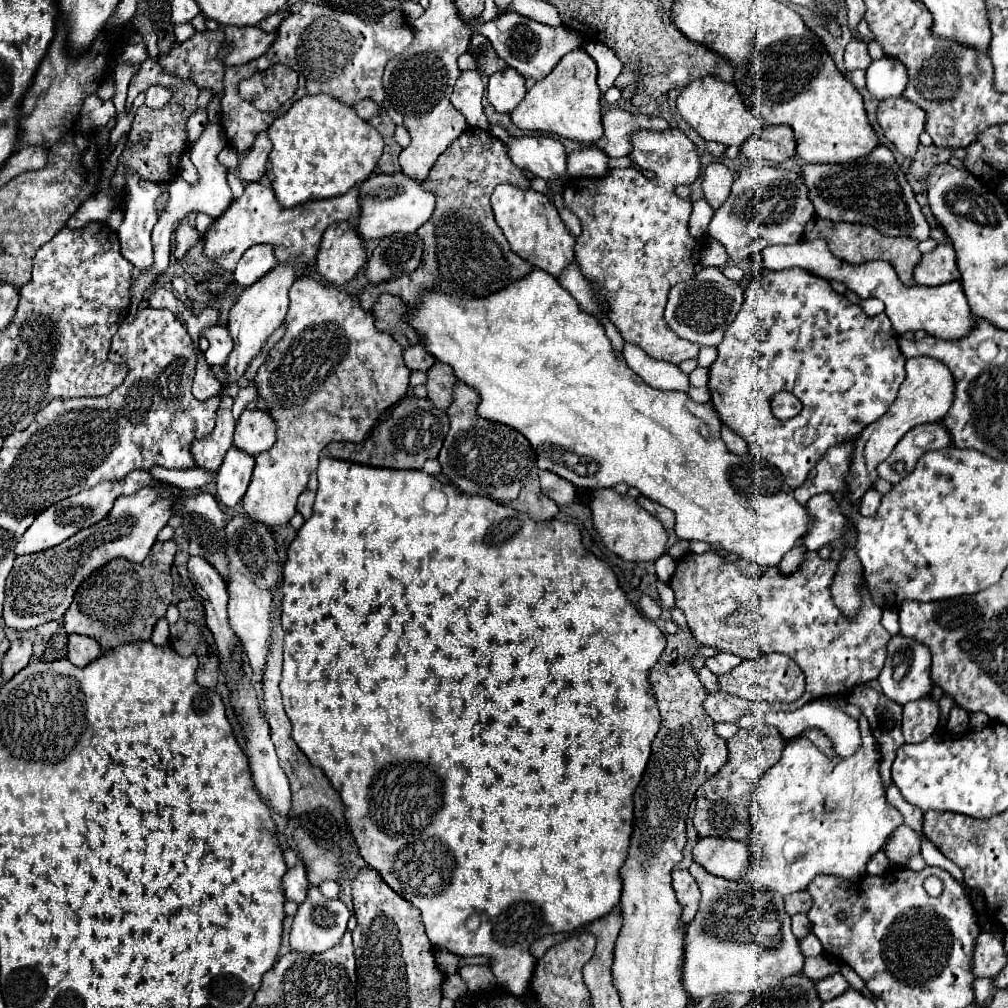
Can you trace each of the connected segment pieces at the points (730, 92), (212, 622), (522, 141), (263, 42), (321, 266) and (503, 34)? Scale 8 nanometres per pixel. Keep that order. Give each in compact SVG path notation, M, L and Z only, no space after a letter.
M704 77L696 79L678 95L676 109L682 115L682 119L706 141L718 141L722 145L742 145L748 137L758 133L764 127L764 121L760 117L754 117L750 109L740 99L740 93L732 83L722 83L716 77Z
M190 557L188 563L188 575L190 581L196 585L196 593L204 599L206 607L206 621L208 629L214 633L218 651L222 661L232 661L236 651L234 645L238 641L236 633L228 625L226 617L226 603L228 603L228 591L226 591L226 581L218 571L202 557Z
M510 137L504 141L508 153L520 169L532 171L542 179L568 179L564 145L554 137Z
M226 27L226 55L222 49L220 59L224 59L226 65L248 63L266 53L266 49L274 43L274 37L276 33L266 33L260 27Z
M350 223L330 225L316 255L318 275L328 283L344 285L354 279L364 263L364 241L358 237L356 229Z
M506 11L504 15L484 23L480 27L480 33L490 39L494 51L500 59L504 59L510 67L520 71L524 77L532 77L534 81L540 81L552 73L556 63L576 47L580 47L582 39L578 33L566 29L566 27L550 27L544 23L538 23L534 19L528 19L516 11Z

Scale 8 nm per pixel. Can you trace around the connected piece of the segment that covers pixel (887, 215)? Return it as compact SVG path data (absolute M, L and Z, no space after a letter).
M878 145L866 157L848 163L804 163L794 157L800 167L804 185L808 187L810 201L820 217L844 223L872 225L888 237L914 237L916 241L926 241L930 237L930 227L914 199L912 187L908 185L904 173L894 161L888 147Z

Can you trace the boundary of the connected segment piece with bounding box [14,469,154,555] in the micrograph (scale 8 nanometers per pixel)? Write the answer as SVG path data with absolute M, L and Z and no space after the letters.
M136 469L136 471L130 471L122 481L98 483L98 485L90 487L88 491L80 491L80 493L74 495L74 497L68 497L68 499L62 499L62 501L50 505L48 509L44 509L44 511L34 519L34 523L28 527L28 531L26 531L22 537L18 537L18 545L16 545L14 553L16 553L16 555L36 553L36 551L44 551L44 549L50 549L50 547L66 541L68 537L76 535L78 531L82 531L82 529L86 529L86 527L98 523L100 519L104 519L104 517L110 513L114 501L116 501L120 495L132 495L132 493L136 493L138 489L142 489L144 485L150 485L152 481L154 481L154 479L152 479L152 475L150 475L148 471Z

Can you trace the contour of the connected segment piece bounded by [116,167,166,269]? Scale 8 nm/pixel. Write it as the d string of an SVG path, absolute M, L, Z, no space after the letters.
M126 167L126 205L124 205L124 221L118 227L118 241L120 241L120 251L122 257L128 259L136 269L146 269L152 265L152 243L150 243L150 233L154 223L158 221L156 217L156 199L166 191L166 185L160 183L150 183L150 181L142 181L134 169Z

